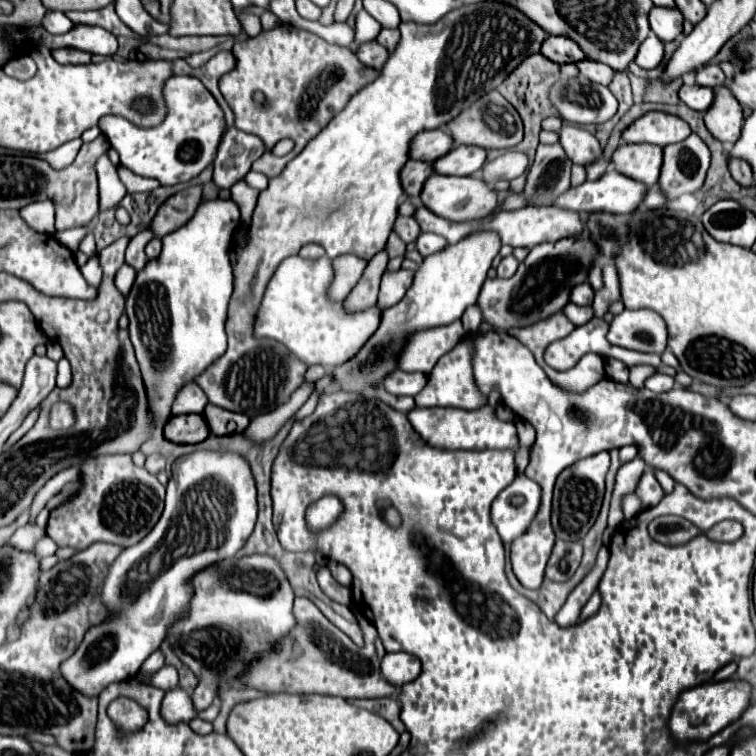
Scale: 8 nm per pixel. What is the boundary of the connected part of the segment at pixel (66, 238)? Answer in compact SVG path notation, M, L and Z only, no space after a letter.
M88 224L88 226L78 226L78 228L68 228L68 230L56 232L54 238L56 238L62 246L66 246L68 250L76 252L76 250L78 250L78 244L82 242L82 238L84 238L90 230L92 230L92 224Z

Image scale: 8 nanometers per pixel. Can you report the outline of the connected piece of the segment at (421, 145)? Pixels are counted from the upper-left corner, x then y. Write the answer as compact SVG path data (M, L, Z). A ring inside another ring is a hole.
M440 128L434 132L422 132L422 136L414 140L414 152L410 152L410 158L434 164L438 158L446 156L452 150L452 146L454 146L454 140L450 138L448 132Z

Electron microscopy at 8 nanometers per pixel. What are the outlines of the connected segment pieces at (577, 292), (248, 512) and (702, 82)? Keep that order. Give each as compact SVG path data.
M578 284L578 288L574 288L570 300L578 306L592 306L592 298L594 298L594 290L590 288L590 284Z
M200 450L180 456L172 464L172 478L166 486L166 508L152 528L152 532L136 546L126 548L108 566L100 600L108 612L108 618L96 626L90 626L76 652L60 664L62 678L80 694L96 698L112 682L130 680L138 674L142 662L164 642L168 630L182 620L190 610L194 596L192 578L212 564L234 558L236 552L246 544L258 518L256 486L250 466L232 452Z
M718 64L702 66L702 68L696 72L696 84L698 84L698 86L716 88L716 86L722 86L724 82L726 82L726 78L724 78L724 72L720 70Z

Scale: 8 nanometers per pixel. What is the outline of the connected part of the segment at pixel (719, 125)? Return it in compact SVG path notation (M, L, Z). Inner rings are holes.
M716 88L714 104L704 112L704 124L720 142L734 144L740 138L744 116L738 100L726 92L726 88Z

